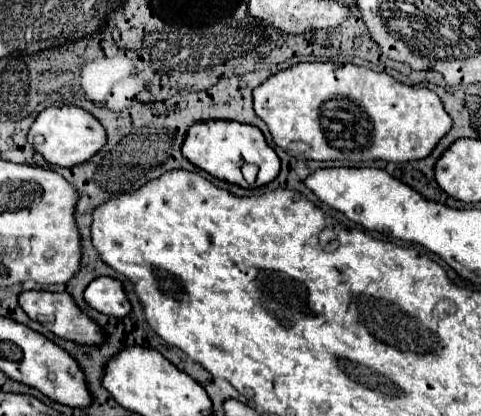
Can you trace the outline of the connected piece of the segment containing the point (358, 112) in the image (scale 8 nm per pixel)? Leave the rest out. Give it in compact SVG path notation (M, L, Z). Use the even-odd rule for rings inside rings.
M303 62L297 66L291 66L287 70L281 70L277 74L273 74L271 78L267 78L261 86L257 86L253 90L253 106L255 106L255 114L269 126L269 132L273 136L273 142L283 148L289 156L293 158L303 158L303 160L343 160L343 162L363 162L363 160L389 160L389 162L411 162L411 160L423 160L427 158L433 148L437 146L437 142L451 130L451 118L445 112L439 96L429 90L429 88L413 88L413 86L405 86L401 82L397 82L395 78L391 78L385 72L373 72L369 68L361 68L361 66L353 66L353 64L341 64L341 66L333 66L331 62Z

